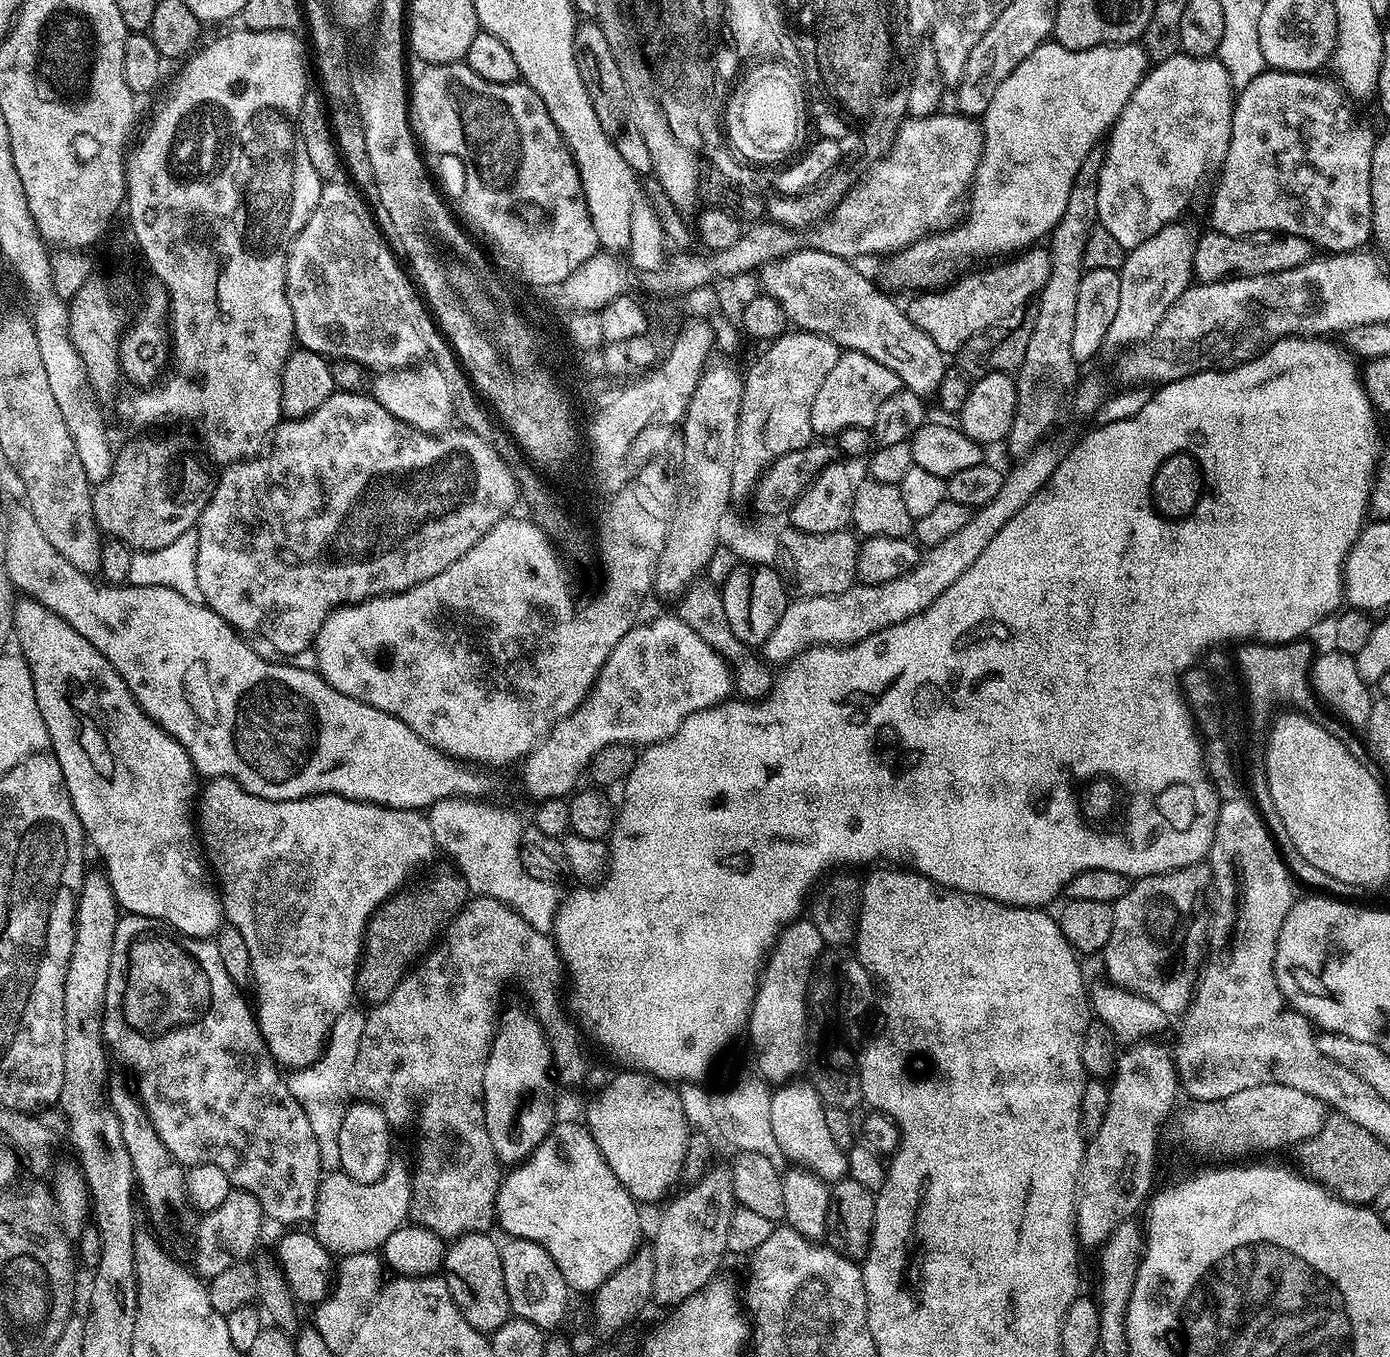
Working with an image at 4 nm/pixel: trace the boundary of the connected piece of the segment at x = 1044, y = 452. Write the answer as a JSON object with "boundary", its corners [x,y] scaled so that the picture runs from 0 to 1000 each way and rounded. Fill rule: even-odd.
{"boundary":[[[746,329],[736,337],[728,346],[724,346],[721,361],[718,361],[718,367],[709,373],[700,377],[698,385],[689,391],[689,394],[683,394],[681,399],[675,399],[675,402],[667,405],[663,409],[662,413],[655,421],[643,426],[640,429],[634,430],[614,430],[612,435],[599,439],[586,439],[579,442],[571,441],[563,452],[560,461],[557,461],[557,467],[548,475],[550,484],[556,483],[560,488],[566,488],[575,483],[579,478],[585,476],[609,476],[617,475],[630,466],[637,464],[658,452],[665,451],[676,439],[712,402],[712,396],[741,370],[741,367],[746,366],[758,346],[763,342],[763,334],[757,330]],[[553,483],[553,483],[552,483]]]}

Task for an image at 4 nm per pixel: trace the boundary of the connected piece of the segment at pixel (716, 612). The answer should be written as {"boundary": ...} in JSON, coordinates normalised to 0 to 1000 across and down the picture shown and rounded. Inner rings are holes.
{"boundary":[[[499,429],[494,436],[488,440],[488,445],[489,457],[494,458],[494,461],[496,461],[496,464],[499,464],[499,467],[502,467],[502,470],[505,470],[508,476],[511,476],[525,490],[525,501],[528,505],[529,512],[542,517],[552,513],[557,503],[557,495],[549,489],[550,487],[546,483],[544,484],[541,481],[543,480],[539,475],[532,472],[531,467],[528,467],[528,464],[525,464],[525,458],[522,455],[522,447],[519,434],[509,429]]]}

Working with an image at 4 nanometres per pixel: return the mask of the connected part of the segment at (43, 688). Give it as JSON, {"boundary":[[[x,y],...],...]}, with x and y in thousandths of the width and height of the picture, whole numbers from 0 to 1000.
{"boundary":[[[22,441],[14,441],[12,441],[9,447],[10,472],[14,474],[14,483],[17,484],[23,497],[24,514],[27,517],[30,532],[33,532],[37,556],[40,557],[42,564],[45,564],[45,573],[49,580],[49,584],[58,604],[58,608],[60,610],[61,617],[65,620],[65,624],[66,622],[69,624],[70,629],[75,633],[76,638],[74,637],[74,639],[76,640],[78,648],[81,651],[84,667],[90,673],[96,675],[107,675],[112,678],[117,678],[119,681],[122,681],[123,684],[126,684],[132,690],[155,690],[155,688],[158,686],[158,682],[162,680],[163,676],[160,661],[156,652],[151,648],[151,640],[145,630],[145,620],[142,615],[142,601],[140,598],[140,590],[142,587],[142,578],[141,581],[142,570],[138,565],[138,560],[135,558],[135,554],[124,542],[119,541],[119,538],[114,536],[101,522],[101,518],[95,514],[95,509],[92,508],[91,503],[85,497],[85,494],[82,494],[82,491],[79,491],[79,488],[76,488],[76,485],[73,485],[73,482],[71,479],[68,479],[68,476],[65,476],[65,473],[62,473],[62,470],[59,470],[59,467],[56,467],[56,464],[53,464],[53,461],[50,461],[50,458],[47,458],[44,454],[39,452],[39,450],[30,447],[30,444]]]}

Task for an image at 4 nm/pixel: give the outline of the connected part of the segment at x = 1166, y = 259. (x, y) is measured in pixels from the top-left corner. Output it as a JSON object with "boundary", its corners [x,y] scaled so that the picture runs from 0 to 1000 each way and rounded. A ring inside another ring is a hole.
{"boundary":[[[852,164],[840,165],[833,169],[833,172],[824,175],[824,178],[809,188],[809,195],[804,198],[807,214],[804,222],[804,231],[801,231],[801,237],[799,237],[798,254],[814,255],[828,248],[839,228],[842,228],[842,225],[845,225],[847,220],[858,209],[858,194],[862,171]]]}

